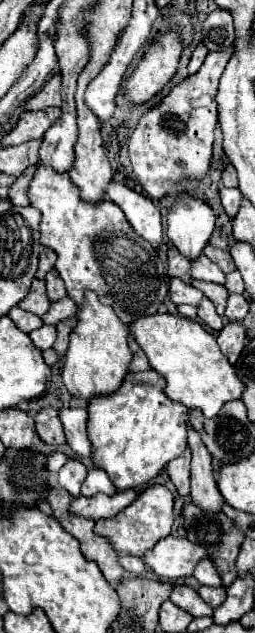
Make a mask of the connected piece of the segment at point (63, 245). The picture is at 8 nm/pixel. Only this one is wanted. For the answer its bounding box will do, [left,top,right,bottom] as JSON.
[27,164,167,326]

